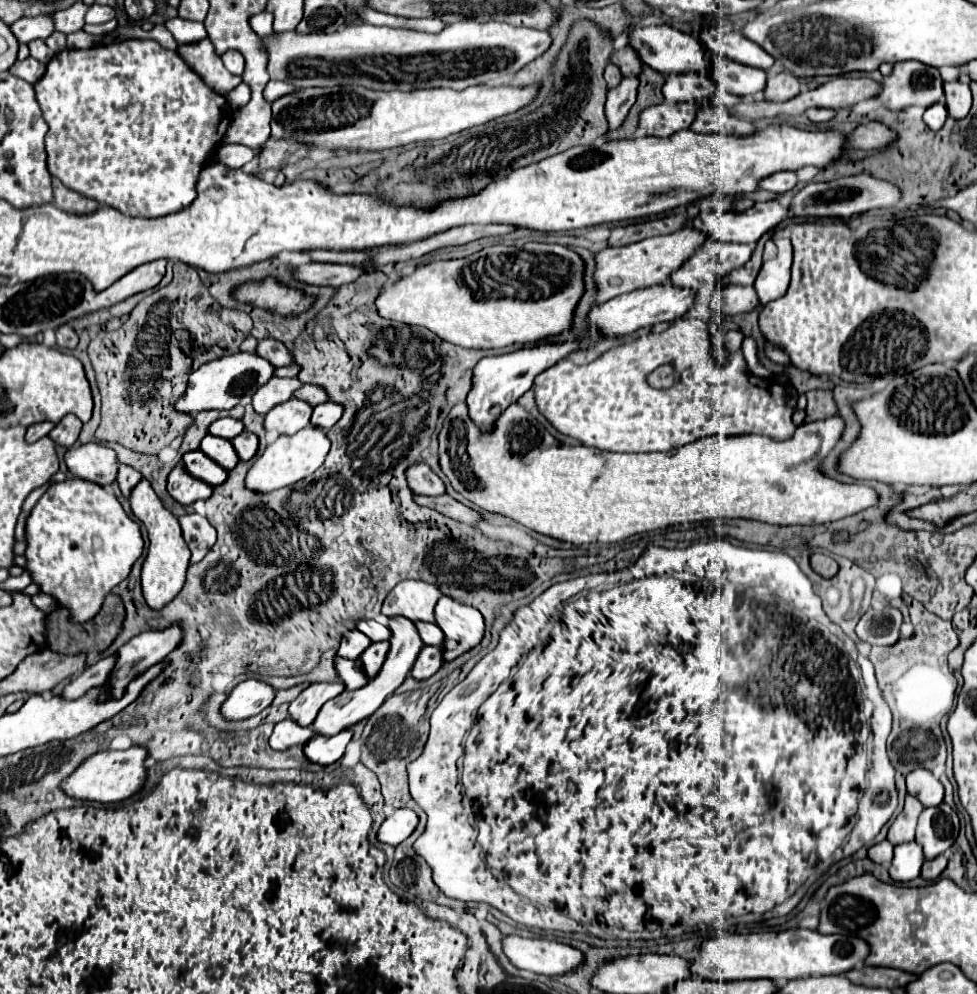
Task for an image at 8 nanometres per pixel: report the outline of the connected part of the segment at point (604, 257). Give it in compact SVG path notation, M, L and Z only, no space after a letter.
M683 227L671 235L659 235L659 237L651 237L651 239L623 245L623 247L605 247L603 251L595 253L593 279L597 285L597 295L593 299L593 305L601 305L617 295L631 293L635 289L645 289L645 287L665 283L667 275L679 269L679 263L687 261L691 253L705 241L707 237L703 233Z

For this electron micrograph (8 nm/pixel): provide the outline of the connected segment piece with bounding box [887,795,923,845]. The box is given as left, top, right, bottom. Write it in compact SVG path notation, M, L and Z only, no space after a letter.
M907 795L905 797L905 807L903 811L897 815L897 819L893 821L893 825L889 827L887 833L887 841L893 845L901 845L901 843L909 843L915 839L915 825L917 825L917 817L923 811L923 805Z

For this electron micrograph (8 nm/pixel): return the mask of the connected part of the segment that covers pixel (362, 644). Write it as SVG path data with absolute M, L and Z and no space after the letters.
M353 629L353 631L347 631L341 639L341 645L337 649L337 655L339 657L345 657L345 659L359 659L359 655L371 645L371 639L367 639L367 635L363 635L361 631Z

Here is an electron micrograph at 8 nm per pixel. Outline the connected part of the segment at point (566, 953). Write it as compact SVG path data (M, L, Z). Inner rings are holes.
M503 935L503 953L517 969L541 973L541 975L563 975L577 969L583 961L583 953L547 939L523 939L519 935Z

